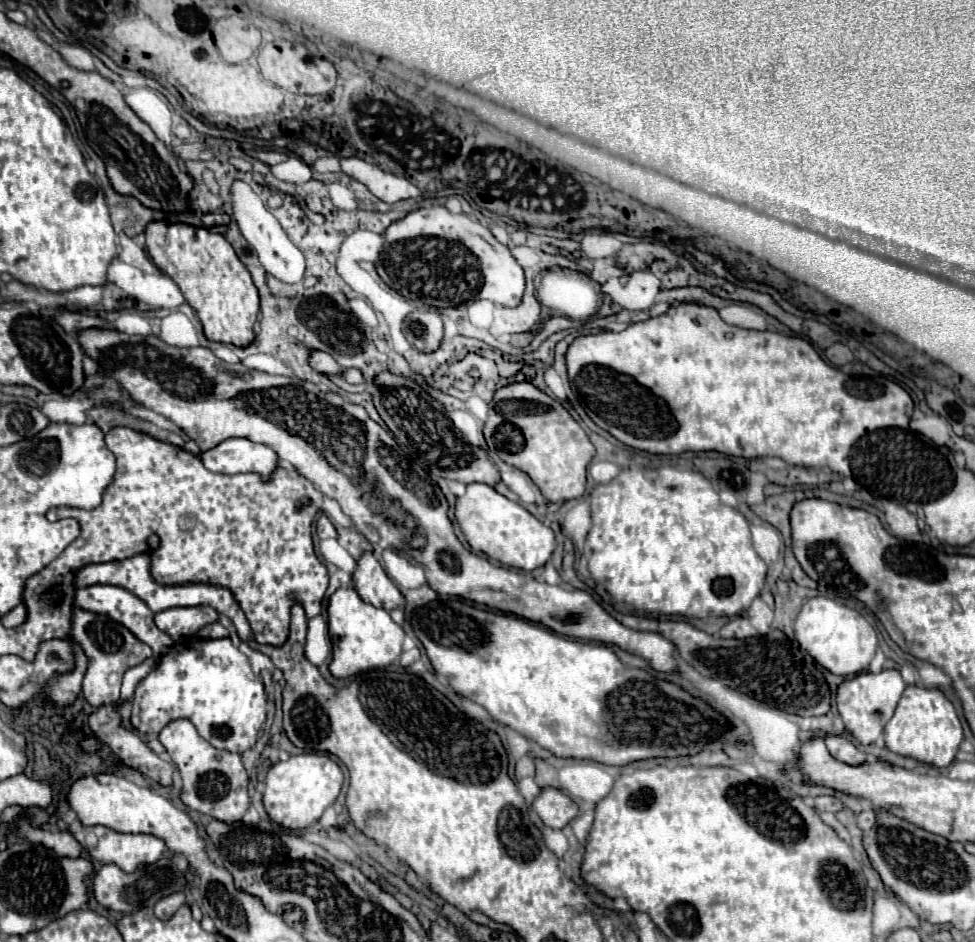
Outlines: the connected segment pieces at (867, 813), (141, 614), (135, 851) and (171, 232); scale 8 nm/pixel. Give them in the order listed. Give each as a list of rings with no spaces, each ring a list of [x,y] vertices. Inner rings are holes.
[[[863,810],[861,814],[857,814],[857,826],[863,830],[863,832],[867,832],[869,828],[873,828],[873,824],[875,824],[875,812],[873,810]]]
[[[95,584],[95,586],[87,586],[87,588],[79,588],[77,596],[75,596],[75,606],[95,612],[95,614],[103,614],[109,616],[111,620],[123,624],[135,638],[139,638],[141,642],[145,642],[151,650],[155,658],[161,658],[165,652],[169,652],[171,648],[171,638],[165,636],[165,632],[161,632],[155,624],[153,624],[153,612],[147,608],[145,602],[141,602],[137,596],[133,596],[131,592],[119,588],[119,586],[109,586],[109,584]]]
[[[79,820],[71,822],[69,824],[69,830],[71,834],[75,836],[75,840],[89,852],[91,860],[97,860],[97,862],[113,862],[117,864],[121,870],[125,872],[135,872],[139,866],[145,866],[145,864],[153,864],[161,858],[161,854],[165,852],[165,842],[161,838],[155,838],[151,834],[121,834],[121,832],[115,832],[111,828],[105,828],[105,826],[95,826],[95,828],[89,828],[85,824],[81,824]],[[89,834],[95,834],[97,836],[97,844],[95,846],[87,846],[87,836]]]
[[[151,222],[145,230],[145,238],[147,238],[149,258],[155,262],[155,266],[163,274],[167,274],[181,288],[185,302],[197,312],[207,340],[221,342],[221,344],[233,344],[239,348],[251,346],[255,340],[253,326],[259,316],[259,294],[249,276],[249,270],[241,264],[241,260],[237,258],[237,254],[231,248],[231,244],[217,232],[209,232],[203,228],[193,228],[193,226],[185,226],[185,224],[169,226],[165,222]]]

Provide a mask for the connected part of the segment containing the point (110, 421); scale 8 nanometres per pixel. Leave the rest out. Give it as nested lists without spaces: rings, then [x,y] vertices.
[[[101,406],[101,408],[95,408],[89,412],[91,420],[103,430],[103,432],[109,432],[111,428],[115,426],[129,426],[133,430],[139,430],[139,432],[145,432],[161,442],[169,442],[169,444],[175,444],[175,446],[183,446],[183,438],[179,434],[173,434],[173,432],[167,432],[167,430],[161,430],[157,428],[155,424],[151,422],[145,422],[141,418],[135,418],[131,414],[123,414],[121,410],[115,410],[111,406]]]

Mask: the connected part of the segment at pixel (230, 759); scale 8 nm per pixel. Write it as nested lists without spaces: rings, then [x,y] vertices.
[[[173,720],[169,722],[161,734],[159,742],[165,746],[167,754],[171,756],[171,762],[177,766],[181,778],[183,778],[183,790],[181,800],[185,806],[189,806],[195,812],[215,816],[217,820],[225,824],[239,822],[243,814],[249,808],[249,776],[245,772],[243,760],[239,754],[225,752],[213,748],[207,740],[203,740],[195,726],[189,720]]]

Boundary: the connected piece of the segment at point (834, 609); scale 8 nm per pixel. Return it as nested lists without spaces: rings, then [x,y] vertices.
[[[827,596],[809,598],[795,620],[795,638],[823,668],[839,676],[865,672],[877,648],[877,634],[871,624],[853,608],[839,604]]]

